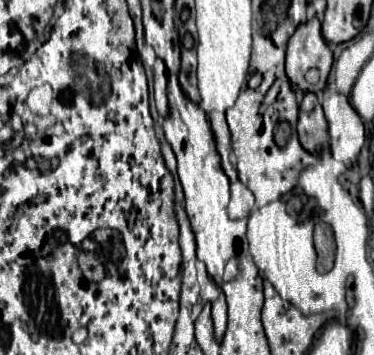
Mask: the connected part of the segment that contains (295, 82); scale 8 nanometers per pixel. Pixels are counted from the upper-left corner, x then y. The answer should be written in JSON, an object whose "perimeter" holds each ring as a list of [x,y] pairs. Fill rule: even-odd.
{"perimeter":[[[317,18],[301,24],[295,30],[287,46],[287,62],[285,62],[285,74],[293,90],[303,90],[303,92],[325,90],[327,76],[333,66],[333,54],[329,46],[321,36],[321,24]],[[311,68],[317,68],[321,72],[321,80],[317,86],[305,82],[305,74]]]}

